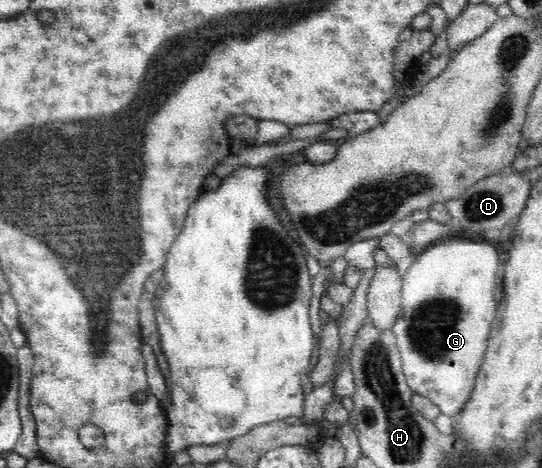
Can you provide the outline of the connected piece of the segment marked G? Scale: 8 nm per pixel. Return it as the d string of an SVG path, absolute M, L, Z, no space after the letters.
M457 233L455 236L440 240L435 245L415 255L410 268L402 280L401 315L392 327L392 332L395 334L401 354L402 369L409 388L414 393L433 400L433 403L445 415L455 415L466 401L469 401L473 392L481 363L483 363L483 355L485 355L485 347L487 347L487 339L489 339L489 329L491 329L491 323L493 323L495 311L497 311L497 303L495 303L493 293L495 291L495 273L497 273L499 268L499 253L497 253L495 245L489 244L482 239L477 240L473 235Z

